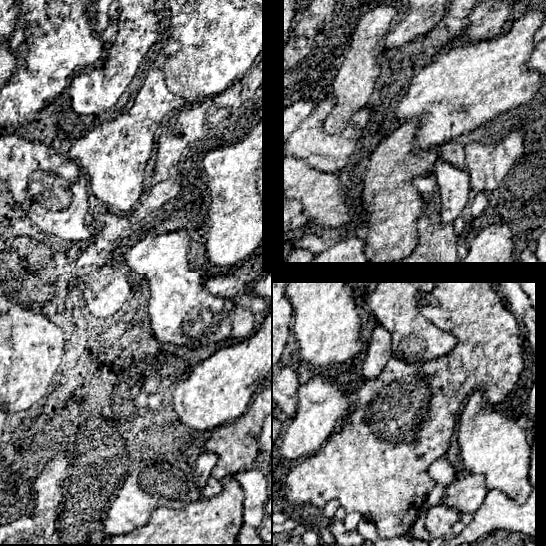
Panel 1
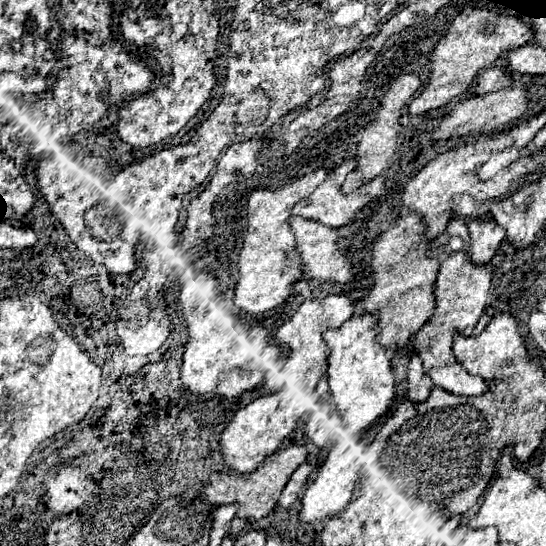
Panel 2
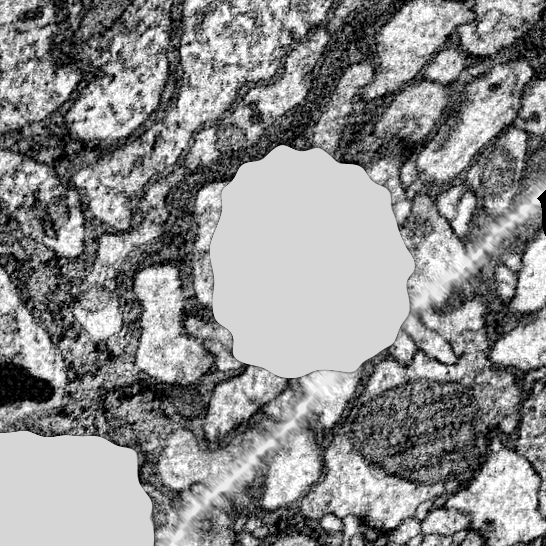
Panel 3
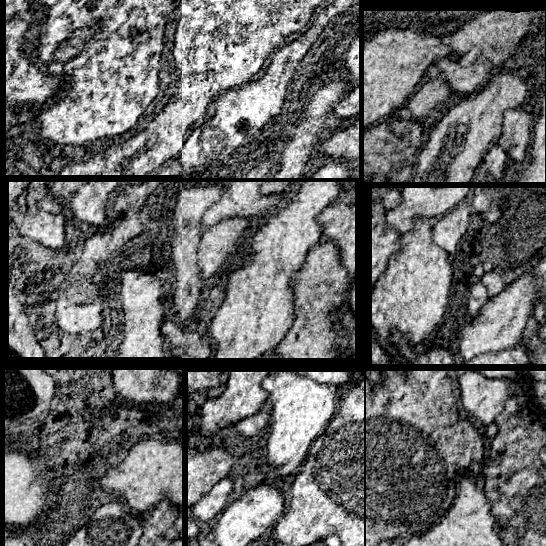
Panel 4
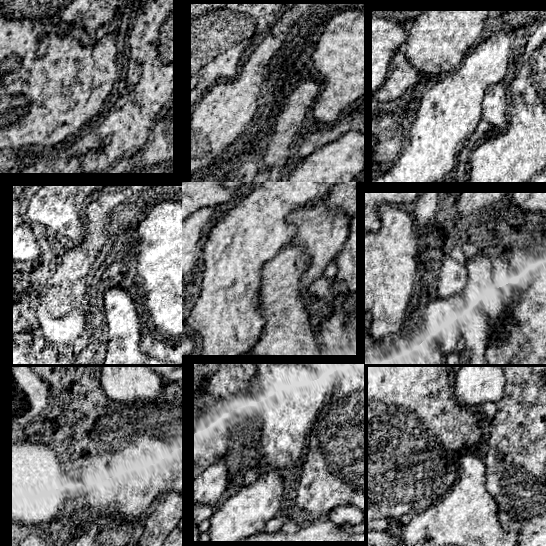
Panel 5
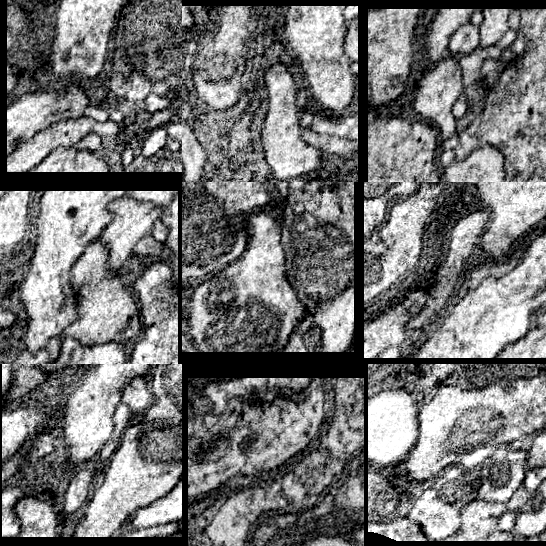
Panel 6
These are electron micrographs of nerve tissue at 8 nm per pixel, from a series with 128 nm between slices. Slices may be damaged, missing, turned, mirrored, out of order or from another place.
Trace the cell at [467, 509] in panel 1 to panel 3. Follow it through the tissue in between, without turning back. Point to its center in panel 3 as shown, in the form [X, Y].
[442, 522]

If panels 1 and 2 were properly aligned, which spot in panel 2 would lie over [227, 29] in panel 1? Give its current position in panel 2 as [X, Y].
[297, 70]

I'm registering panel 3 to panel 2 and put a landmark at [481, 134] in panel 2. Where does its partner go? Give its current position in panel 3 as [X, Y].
[451, 115]

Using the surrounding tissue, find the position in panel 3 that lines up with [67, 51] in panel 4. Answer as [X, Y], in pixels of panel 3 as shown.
[63, 55]

